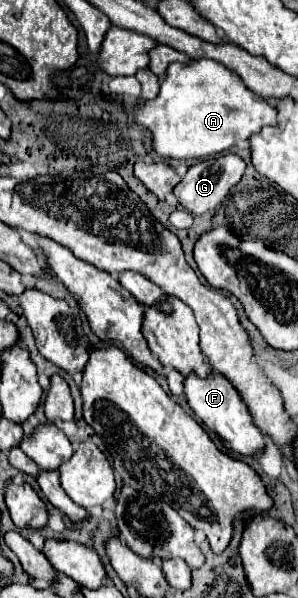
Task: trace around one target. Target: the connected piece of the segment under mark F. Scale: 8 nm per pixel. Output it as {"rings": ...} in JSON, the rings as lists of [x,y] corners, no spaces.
{"rings":[[[194,372],[184,376],[184,396],[192,412],[206,424],[206,428],[214,430],[228,448],[240,454],[256,454],[264,448],[264,438],[258,426],[252,422],[252,416],[248,412],[248,406],[242,402],[240,394],[236,394],[236,388],[218,372],[210,372],[208,376],[198,376]]]}

